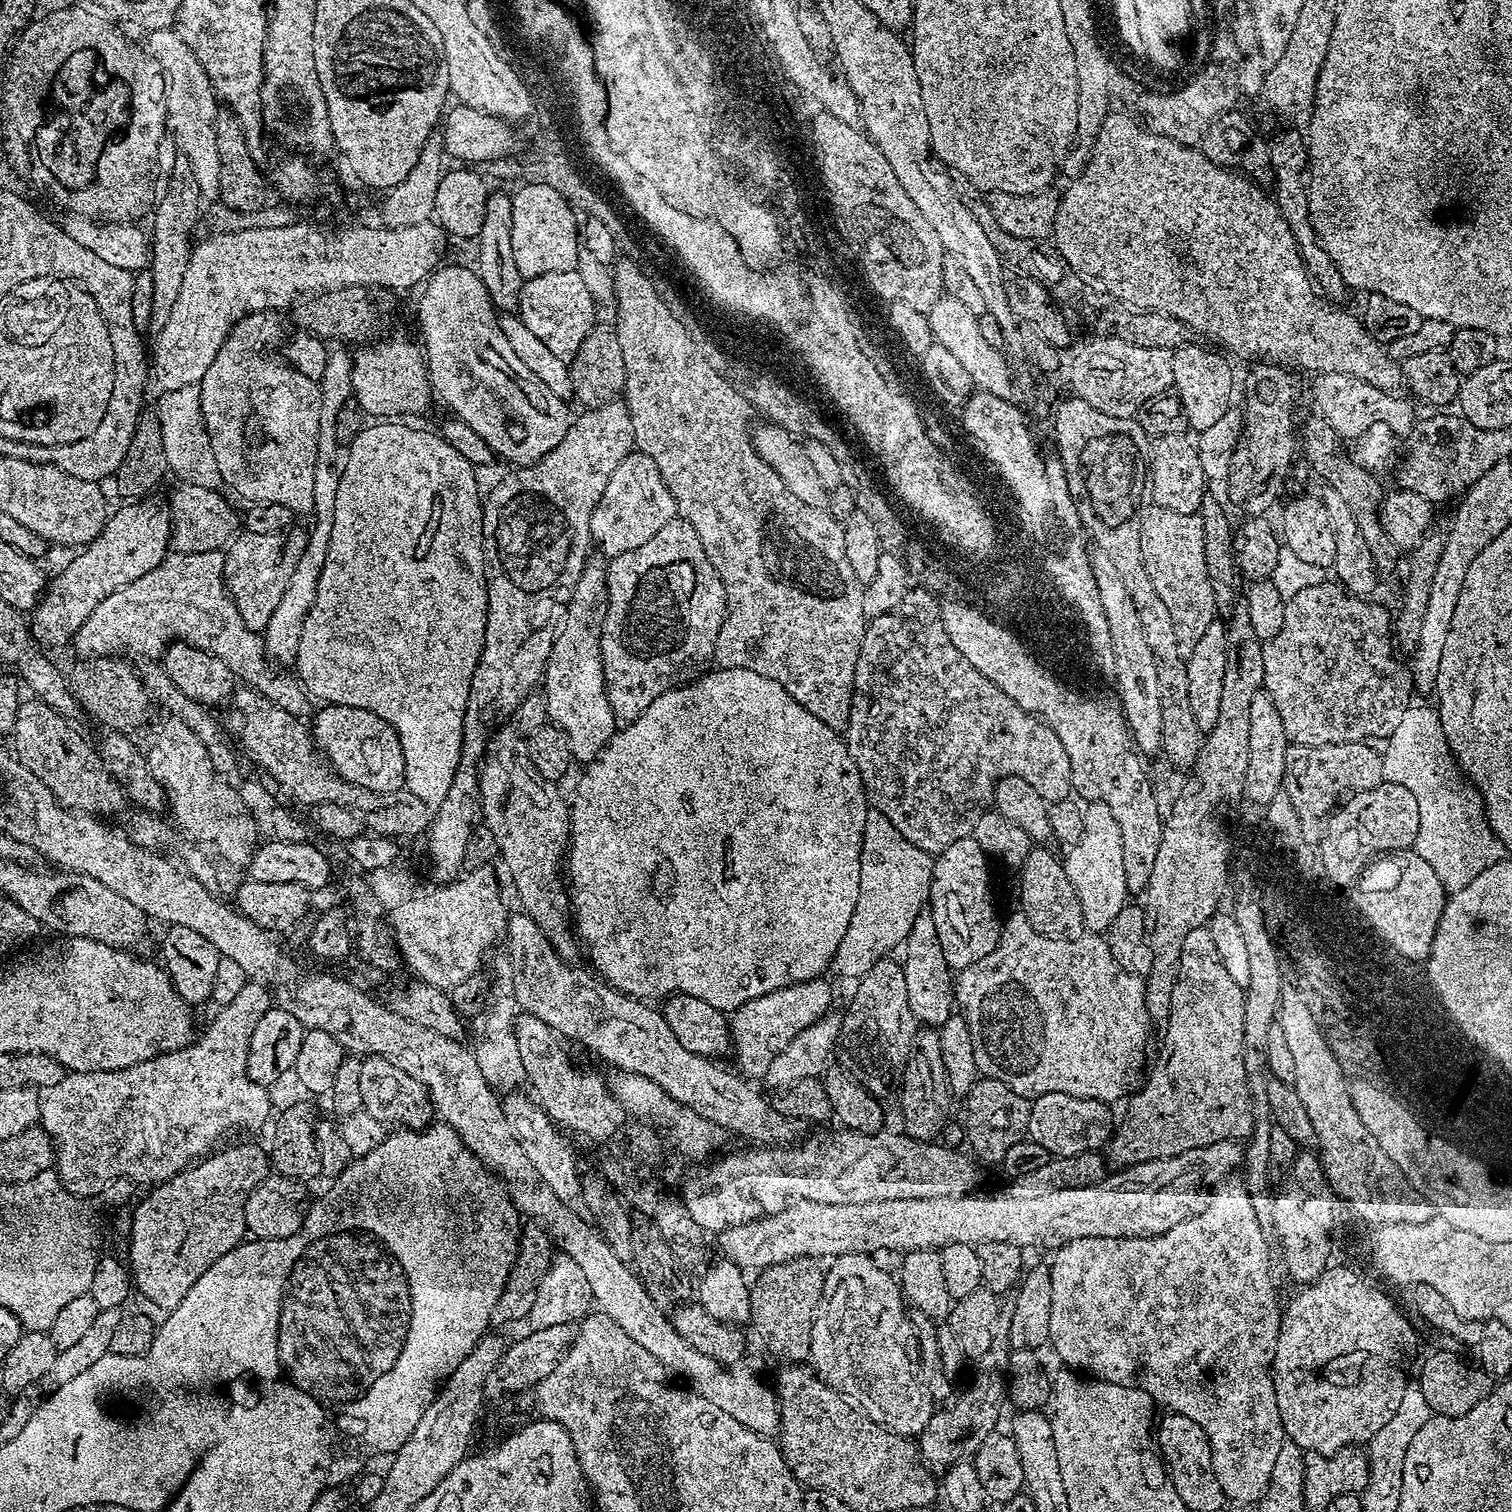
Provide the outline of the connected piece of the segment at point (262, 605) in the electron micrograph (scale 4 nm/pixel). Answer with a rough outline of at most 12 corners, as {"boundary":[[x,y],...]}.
{"boundary":[[244,530],[224,552],[225,589],[263,633],[300,556]]}

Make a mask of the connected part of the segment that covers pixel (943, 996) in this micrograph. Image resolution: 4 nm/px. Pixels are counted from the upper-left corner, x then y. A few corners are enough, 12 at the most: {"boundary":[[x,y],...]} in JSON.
{"boundary":[[931,915],[902,952],[913,1021],[939,1026],[954,1014],[954,972]]}

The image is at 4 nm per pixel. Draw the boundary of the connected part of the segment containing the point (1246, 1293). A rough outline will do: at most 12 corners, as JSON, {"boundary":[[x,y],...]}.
{"boundary":[[1247,1191],[1055,1249],[1050,1348],[1192,1418],[1229,1501],[1285,1442]]}

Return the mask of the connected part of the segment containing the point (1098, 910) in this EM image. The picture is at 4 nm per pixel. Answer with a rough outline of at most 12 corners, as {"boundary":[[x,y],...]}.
{"boundary":[[1083,809],[1063,865],[1100,934],[1130,893],[1114,810]]}

